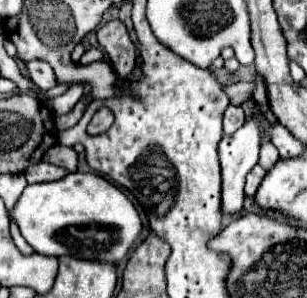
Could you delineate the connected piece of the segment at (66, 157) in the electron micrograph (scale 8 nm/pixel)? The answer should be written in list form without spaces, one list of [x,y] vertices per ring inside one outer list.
[[[54,146],[50,148],[44,158],[44,162],[48,164],[56,164],[56,166],[62,166],[70,172],[76,172],[76,166],[78,166],[78,154],[74,152],[74,148],[68,148],[68,146]]]

